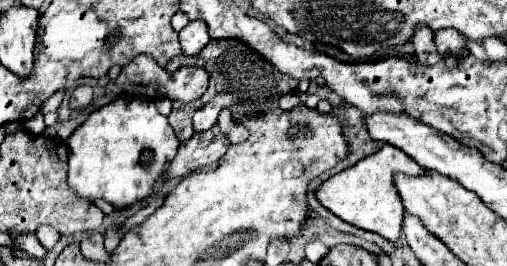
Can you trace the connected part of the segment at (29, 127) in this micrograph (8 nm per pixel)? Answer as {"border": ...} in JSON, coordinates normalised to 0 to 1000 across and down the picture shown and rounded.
{"border":[[[73,425],[69,440],[45,455],[45,485],[61,508],[81,508],[85,485],[89,485],[89,462],[85,462],[85,425]]]}

